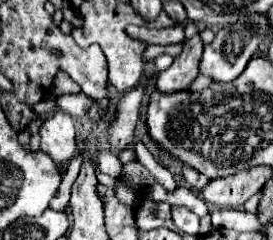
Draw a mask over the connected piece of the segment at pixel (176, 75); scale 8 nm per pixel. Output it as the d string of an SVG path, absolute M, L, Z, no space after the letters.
M196 34L194 38L184 42L184 50L180 56L174 58L174 64L168 70L158 74L158 78L156 78L158 92L174 94L174 92L190 90L190 84L198 76L200 58L202 58L202 40Z

